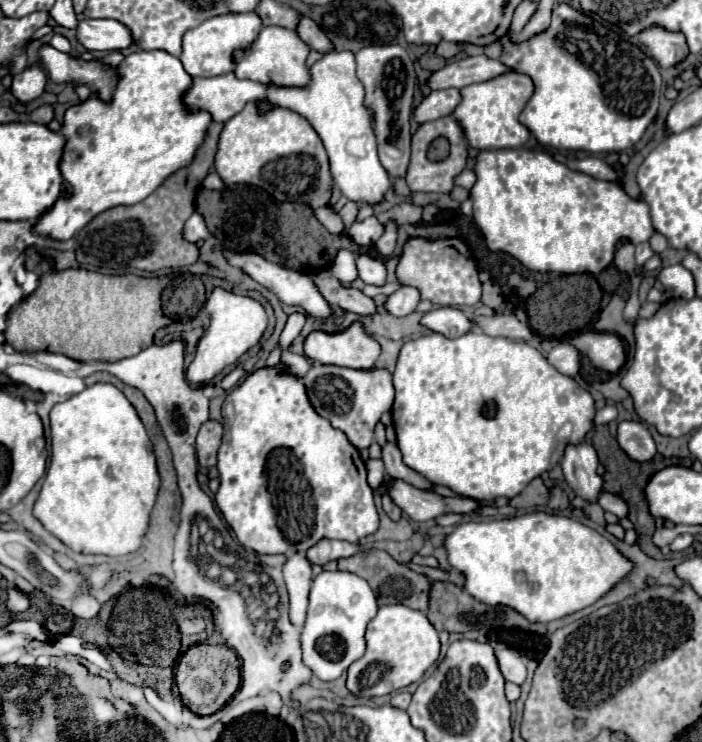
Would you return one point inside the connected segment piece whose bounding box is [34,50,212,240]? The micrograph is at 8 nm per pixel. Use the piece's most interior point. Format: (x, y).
(135, 142)

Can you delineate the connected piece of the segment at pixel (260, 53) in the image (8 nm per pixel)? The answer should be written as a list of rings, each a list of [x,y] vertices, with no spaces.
[[[266,26],[262,28],[256,42],[250,46],[250,52],[236,52],[236,70],[238,78],[256,80],[262,84],[278,84],[278,86],[306,86],[310,82],[310,72],[306,68],[306,56],[310,48],[300,40],[294,30],[280,28],[280,26]]]

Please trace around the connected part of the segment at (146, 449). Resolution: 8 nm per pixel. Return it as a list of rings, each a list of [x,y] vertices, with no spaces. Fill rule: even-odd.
[[[92,384],[86,390],[82,390],[80,394],[74,394],[66,402],[56,404],[52,408],[52,412],[50,412],[50,432],[52,432],[52,456],[50,456],[50,466],[48,466],[40,496],[34,504],[34,516],[44,524],[44,528],[48,532],[52,532],[56,538],[60,538],[74,552],[104,554],[104,556],[122,556],[122,554],[136,552],[140,548],[142,536],[148,530],[148,520],[150,520],[150,512],[152,512],[158,488],[160,488],[160,478],[158,478],[158,470],[156,470],[156,458],[154,458],[152,442],[150,442],[148,432],[146,432],[142,420],[138,418],[134,406],[128,402],[128,398],[116,386],[112,386],[112,384]]]

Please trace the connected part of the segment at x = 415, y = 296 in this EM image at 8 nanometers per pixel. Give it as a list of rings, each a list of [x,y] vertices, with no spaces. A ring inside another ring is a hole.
[[[402,286],[398,292],[388,296],[386,310],[394,316],[408,316],[416,310],[418,302],[420,302],[420,292],[412,286]]]

